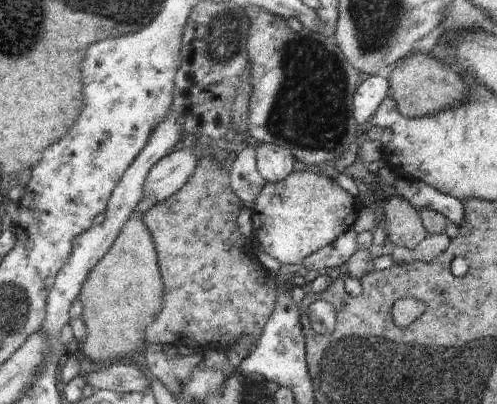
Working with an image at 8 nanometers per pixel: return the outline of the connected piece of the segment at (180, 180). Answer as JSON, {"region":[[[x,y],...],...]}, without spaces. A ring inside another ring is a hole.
{"region":[[[193,147],[168,153],[147,174],[144,183],[144,199],[151,198],[161,203],[183,189],[193,175],[198,157]]]}

